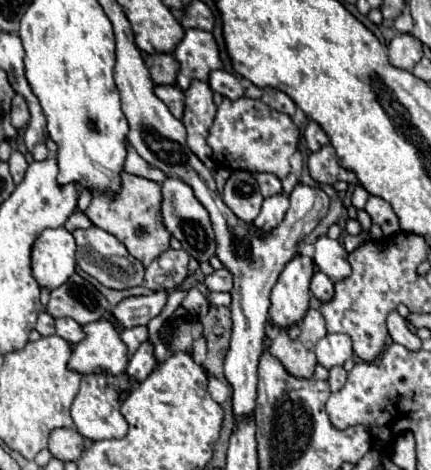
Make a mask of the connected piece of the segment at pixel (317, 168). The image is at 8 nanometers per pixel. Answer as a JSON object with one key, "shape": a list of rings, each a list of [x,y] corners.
{"shape":[[[326,145],[320,151],[312,153],[308,159],[308,169],[310,169],[310,177],[314,181],[318,181],[320,185],[324,185],[324,183],[334,185],[336,181],[346,181],[352,185],[358,183],[358,179],[352,171],[346,171],[338,165],[336,151],[332,145]]]}

